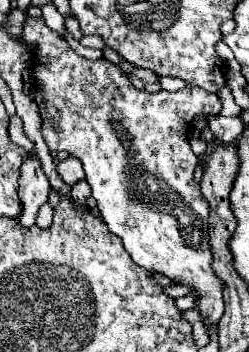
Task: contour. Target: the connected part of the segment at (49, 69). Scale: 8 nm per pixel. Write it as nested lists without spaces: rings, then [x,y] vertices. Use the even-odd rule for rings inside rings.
[[[28,18],[24,26],[24,42],[34,44],[34,102],[42,118],[42,136],[50,152],[66,150],[70,156],[78,158],[86,172],[86,182],[96,198],[98,212],[106,222],[108,230],[122,238],[124,248],[132,260],[152,272],[162,272],[174,278],[178,284],[194,286],[194,292],[202,294],[198,302],[198,312],[206,320],[206,326],[216,324],[224,314],[222,280],[212,272],[212,252],[208,244],[208,202],[200,192],[200,184],[194,182],[194,168],[198,164],[196,154],[188,144],[188,130],[192,120],[200,112],[220,114],[222,102],[216,94],[208,94],[200,88],[184,88],[178,92],[148,92],[136,90],[124,72],[102,60],[88,60],[78,56],[56,32],[52,32],[42,18]]]

